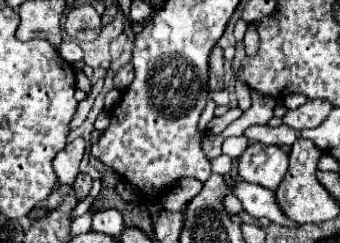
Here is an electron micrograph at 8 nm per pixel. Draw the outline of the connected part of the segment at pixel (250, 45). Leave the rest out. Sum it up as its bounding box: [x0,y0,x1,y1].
[243,23,259,57]

